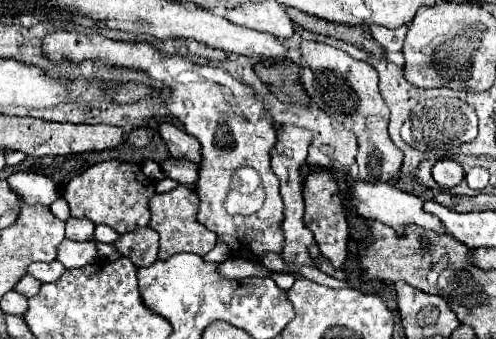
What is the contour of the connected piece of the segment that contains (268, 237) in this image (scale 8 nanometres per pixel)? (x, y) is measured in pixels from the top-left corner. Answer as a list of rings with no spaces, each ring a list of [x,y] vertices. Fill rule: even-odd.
[[[53,31],[49,35],[45,35],[43,39],[43,45],[41,45],[43,53],[47,55],[47,59],[51,59],[53,63],[83,63],[83,61],[101,61],[109,67],[127,67],[127,69],[135,69],[135,71],[141,71],[145,75],[149,75],[151,79],[163,83],[171,95],[165,99],[165,105],[169,109],[169,113],[173,117],[177,117],[183,125],[185,125],[185,131],[193,137],[199,139],[199,143],[203,145],[203,163],[199,165],[199,181],[197,181],[197,195],[199,195],[199,213],[197,213],[197,219],[213,229],[213,233],[217,233],[219,241],[225,241],[231,249],[231,255],[233,257],[243,257],[243,259],[251,259],[253,263],[259,263],[263,253],[267,251],[275,251],[275,253],[281,253],[281,247],[283,247],[283,233],[279,231],[279,225],[283,221],[283,203],[281,203],[281,195],[279,195],[279,179],[275,177],[275,173],[271,171],[271,149],[275,147],[277,143],[277,127],[275,127],[275,121],[273,117],[269,115],[269,111],[265,109],[265,105],[261,103],[261,99],[257,99],[257,93],[253,91],[253,87],[233,79],[225,69],[221,67],[211,67],[211,65],[199,65],[199,63],[193,63],[189,57],[185,55],[179,55],[179,53],[173,53],[173,55],[165,55],[161,49],[157,49],[155,45],[147,43],[147,41],[141,41],[141,43],[131,43],[131,41],[113,41],[113,39],[107,39],[105,35],[99,35],[99,33],[93,33],[93,35],[83,35],[83,33],[77,33],[77,31]],[[239,167],[253,167],[259,171],[261,179],[263,179],[263,185],[265,185],[265,203],[263,207],[249,215],[249,217],[243,217],[243,215],[229,215],[223,207],[223,201],[231,189],[231,177],[235,173],[235,169]]]

